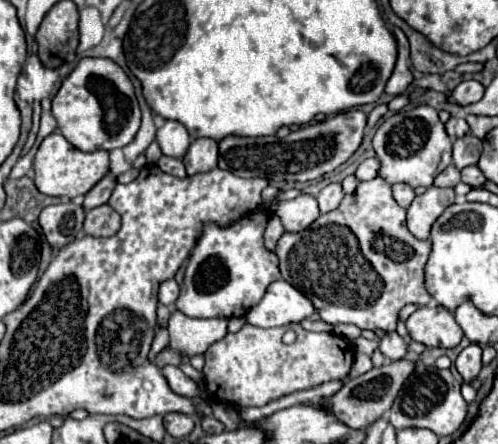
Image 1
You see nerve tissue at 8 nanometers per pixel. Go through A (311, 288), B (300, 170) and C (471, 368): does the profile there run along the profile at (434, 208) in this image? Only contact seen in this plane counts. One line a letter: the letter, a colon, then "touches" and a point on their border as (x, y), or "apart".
A: touches (410, 231)
B: apart
C: apart

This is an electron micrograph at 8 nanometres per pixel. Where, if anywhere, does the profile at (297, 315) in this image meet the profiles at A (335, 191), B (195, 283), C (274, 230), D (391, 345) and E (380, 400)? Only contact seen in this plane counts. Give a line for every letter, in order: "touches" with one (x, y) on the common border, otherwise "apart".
A: apart
B: touches (262, 295)
C: apart
D: apart
E: apart

